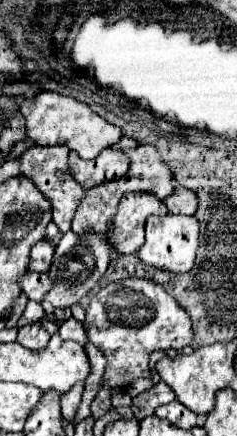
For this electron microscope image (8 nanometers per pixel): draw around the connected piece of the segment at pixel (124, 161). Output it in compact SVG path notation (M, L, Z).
M105 148L95 160L77 158L77 154L73 152L69 154L69 172L87 190L97 184L121 178L127 168L129 168L129 158L125 158L123 150Z

